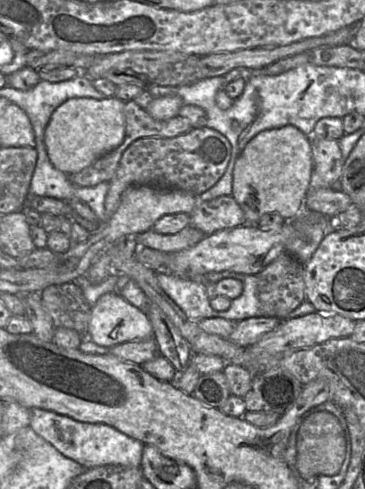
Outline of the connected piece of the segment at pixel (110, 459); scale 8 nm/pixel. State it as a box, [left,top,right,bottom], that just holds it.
[30,409,144,469]

